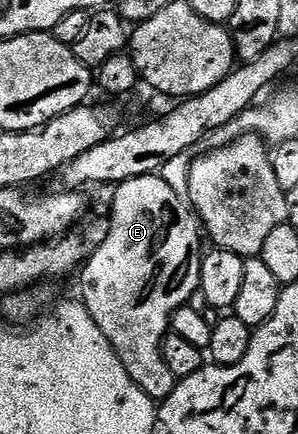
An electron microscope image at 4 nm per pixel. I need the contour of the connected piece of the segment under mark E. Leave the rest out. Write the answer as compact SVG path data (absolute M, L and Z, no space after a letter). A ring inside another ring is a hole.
M161 175L141 176L125 180L113 189L114 201L110 204L110 216L106 225L106 237L102 245L82 265L82 293L80 299L86 305L92 322L100 326L100 334L116 350L124 362L128 374L144 394L155 402L166 400L176 383L168 362L162 357L162 338L170 331L170 319L176 309L189 305L199 291L200 270L204 247L204 234L191 205L164 182Z

